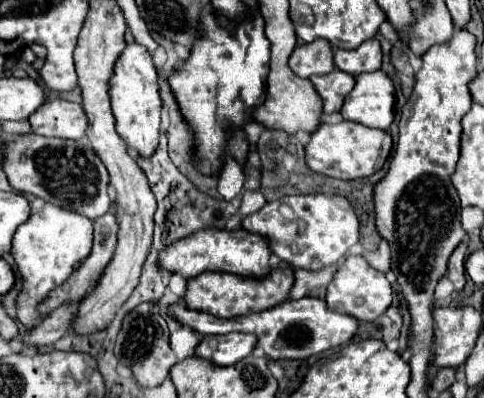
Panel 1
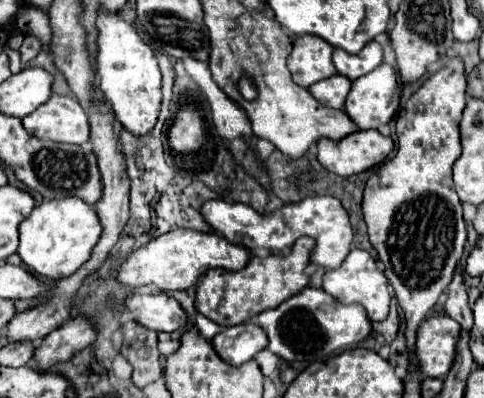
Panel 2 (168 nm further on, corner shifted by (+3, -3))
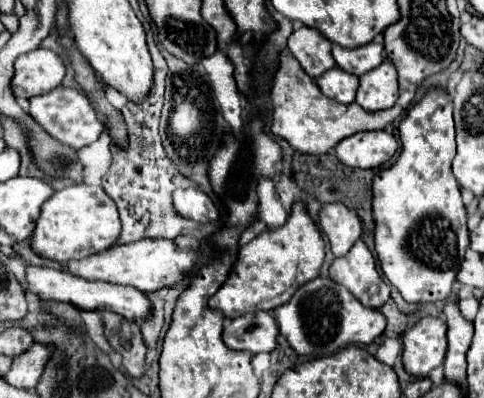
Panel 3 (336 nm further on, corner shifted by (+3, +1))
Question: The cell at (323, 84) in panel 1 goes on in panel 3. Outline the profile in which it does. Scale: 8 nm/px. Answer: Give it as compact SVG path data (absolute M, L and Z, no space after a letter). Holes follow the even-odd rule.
M332 68L332 70L324 72L322 76L318 76L316 78L316 84L324 92L324 96L334 98L334 100L340 100L344 104L350 104L356 98L358 76L346 74L340 68Z

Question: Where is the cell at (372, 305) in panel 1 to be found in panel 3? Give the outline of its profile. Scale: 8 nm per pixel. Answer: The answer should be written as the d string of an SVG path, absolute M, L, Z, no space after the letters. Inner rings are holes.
M358 240L346 256L334 258L330 278L346 286L368 308L382 308L390 298L390 288L382 282L376 260L362 240Z

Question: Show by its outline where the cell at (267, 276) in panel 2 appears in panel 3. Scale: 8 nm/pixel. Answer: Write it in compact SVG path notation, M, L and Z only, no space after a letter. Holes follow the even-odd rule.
M294 202L288 220L280 228L266 228L252 242L244 244L238 252L238 260L228 280L210 298L210 308L218 308L226 318L238 318L248 312L268 310L272 312L280 304L286 304L298 288L314 280L320 274L324 262L324 240L306 212L304 202Z

